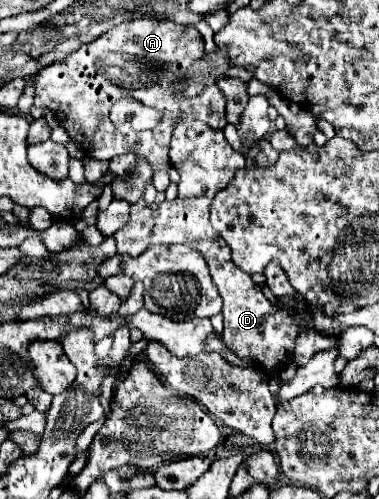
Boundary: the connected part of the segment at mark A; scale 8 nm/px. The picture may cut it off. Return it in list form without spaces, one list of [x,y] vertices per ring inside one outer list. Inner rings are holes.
[[[149,17],[133,19],[121,25],[115,25],[109,33],[101,35],[93,43],[81,45],[75,53],[59,59],[33,77],[25,81],[35,87],[37,107],[47,107],[55,111],[61,125],[67,129],[69,137],[77,141],[85,153],[93,159],[113,159],[129,151],[145,157],[153,169],[169,169],[169,141],[171,133],[179,119],[199,119],[209,123],[213,129],[223,129],[227,119],[223,117],[225,103],[223,93],[217,89],[217,81],[203,87],[195,97],[185,97],[185,91],[175,89],[171,83],[161,85],[159,81],[185,79],[181,75],[185,67],[191,67],[193,61],[203,57],[203,37],[193,25],[179,25],[173,21],[157,21]],[[121,97],[133,97],[141,103],[155,107],[163,115],[163,123],[147,133],[127,133],[121,135],[109,121],[111,103]]]

